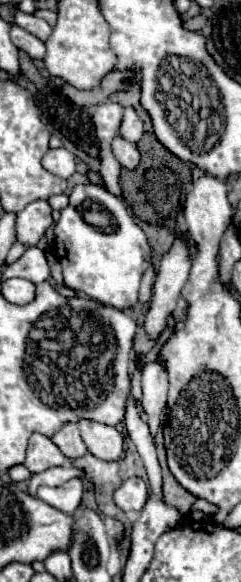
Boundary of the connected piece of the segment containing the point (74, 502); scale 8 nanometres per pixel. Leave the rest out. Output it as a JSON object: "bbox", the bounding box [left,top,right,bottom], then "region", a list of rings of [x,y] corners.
{"bbox":[37,478,83,514],"region":[[[79,478],[69,480],[59,488],[41,486],[37,490],[37,498],[41,498],[49,506],[53,506],[53,508],[57,508],[57,510],[61,510],[65,514],[73,514],[75,508],[79,508],[81,496],[83,496],[83,482]]]}

